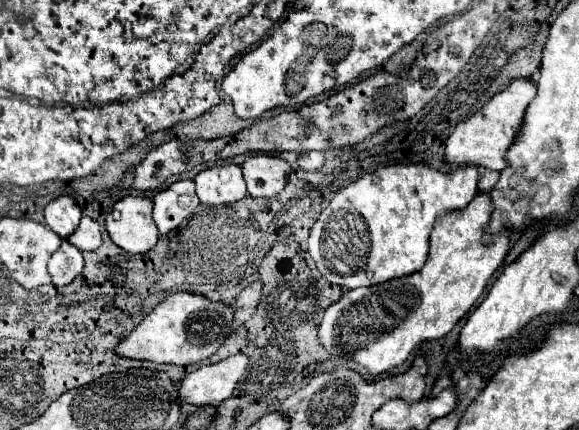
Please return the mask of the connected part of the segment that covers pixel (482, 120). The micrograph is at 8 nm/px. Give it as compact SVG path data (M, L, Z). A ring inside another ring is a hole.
M513 80L503 92L495 94L479 112L475 112L465 122L457 124L453 134L447 138L445 144L445 160L453 166L481 166L487 170L503 170L507 166L505 162L505 150L511 146L521 120L523 112L529 106L529 102L535 96L535 82L533 80Z

